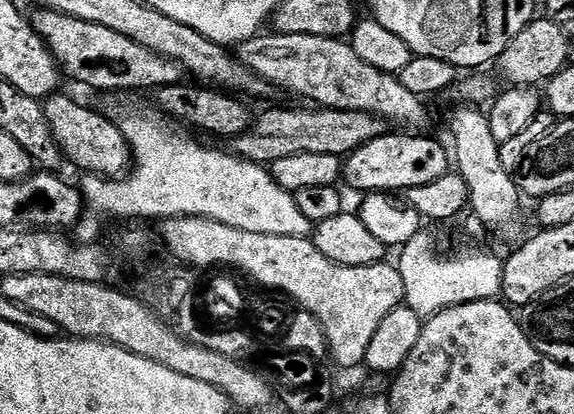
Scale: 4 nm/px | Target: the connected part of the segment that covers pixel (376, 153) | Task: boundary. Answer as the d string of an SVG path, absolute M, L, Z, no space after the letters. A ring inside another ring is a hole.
M387 132L348 155L343 162L344 185L354 186L360 192L408 192L411 188L427 184L431 177L428 140L412 138L409 132L397 133L401 134Z

